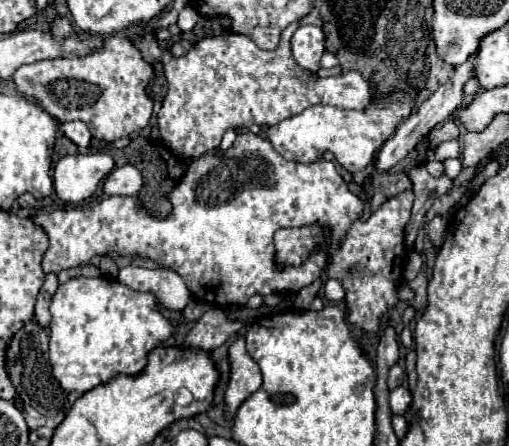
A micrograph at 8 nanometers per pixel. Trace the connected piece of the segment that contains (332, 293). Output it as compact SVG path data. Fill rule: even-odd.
M328 279L324 287L324 297L332 302L340 302L345 298L345 291L342 283L336 279Z

